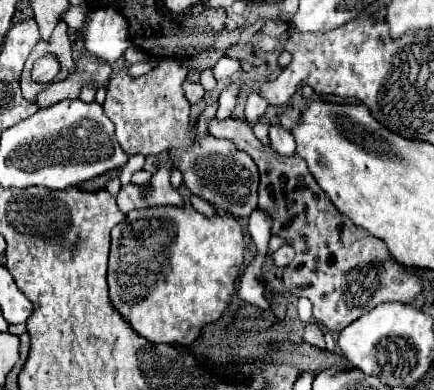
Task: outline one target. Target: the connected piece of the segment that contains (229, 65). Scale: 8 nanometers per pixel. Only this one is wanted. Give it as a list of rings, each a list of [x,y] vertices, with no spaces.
[[[220,58],[214,66],[212,66],[212,74],[216,80],[226,80],[230,78],[234,72],[240,70],[240,62],[232,60],[232,58]]]

